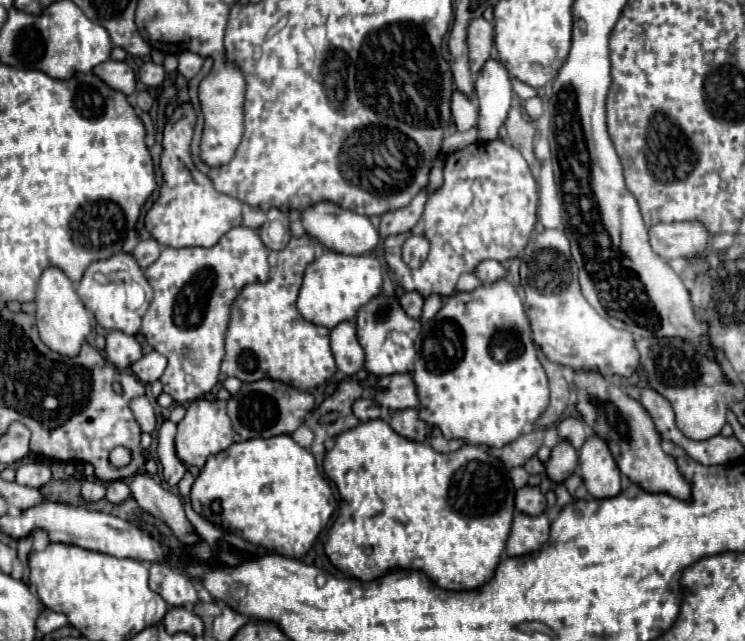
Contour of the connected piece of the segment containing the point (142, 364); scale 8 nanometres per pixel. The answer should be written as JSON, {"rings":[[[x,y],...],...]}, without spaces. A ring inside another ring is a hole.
{"rings":[[[158,351],[146,353],[140,361],[132,365],[132,373],[144,383],[154,383],[156,379],[160,379],[164,369],[166,369],[166,357],[160,355]]]}

